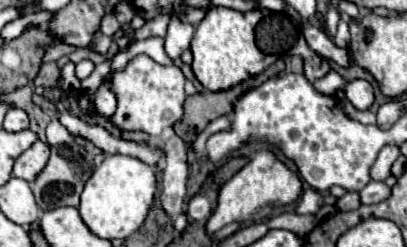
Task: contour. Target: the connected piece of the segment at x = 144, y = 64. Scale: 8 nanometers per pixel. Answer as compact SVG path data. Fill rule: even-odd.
M139 54L129 60L121 72L113 72L109 88L117 98L117 110L109 120L119 130L141 130L149 136L159 136L167 126L173 126L183 116L183 102L187 94L185 76L179 66L161 66L149 56Z

